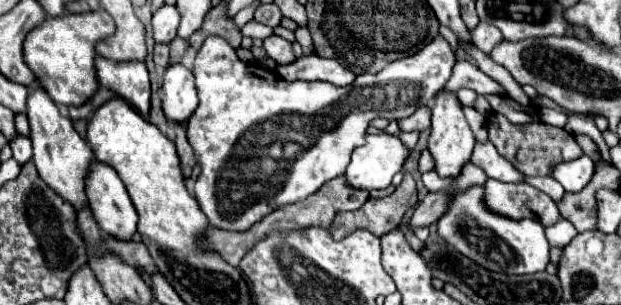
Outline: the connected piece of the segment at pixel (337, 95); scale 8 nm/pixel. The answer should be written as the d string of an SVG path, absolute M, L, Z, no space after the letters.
M217 35L207 37L193 63L199 105L187 121L187 137L201 163L201 175L195 183L193 193L203 213L209 217L209 223L213 227L221 227L229 231L245 231L249 229L249 225L261 221L273 209L307 199L323 183L345 173L351 151L363 143L363 135L371 119L385 117L393 121L393 119L403 119L413 115L413 111L419 105L431 107L433 97L449 81L453 61L455 61L455 53L451 45L441 35L435 35L435 39L427 43L419 53L389 63L377 75L369 75L369 73L357 75L355 83L345 87L337 87L327 81L287 83L267 67L263 67L263 77L255 75L255 65L243 63L237 57L235 49L223 37L217 37Z

